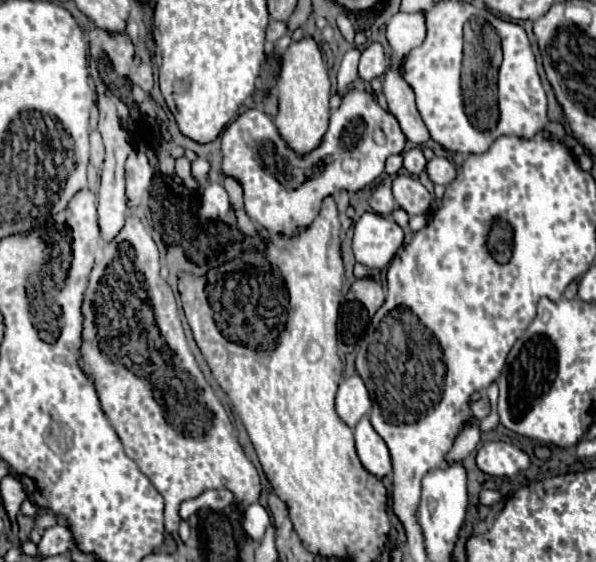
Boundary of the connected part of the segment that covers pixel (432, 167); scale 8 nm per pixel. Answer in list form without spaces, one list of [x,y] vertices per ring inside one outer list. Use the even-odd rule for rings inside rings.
[[[445,157],[429,159],[425,171],[427,171],[427,175],[429,175],[429,179],[433,183],[441,183],[441,185],[451,183],[455,179],[455,175],[457,175],[453,163],[449,163],[449,159],[445,159]]]

